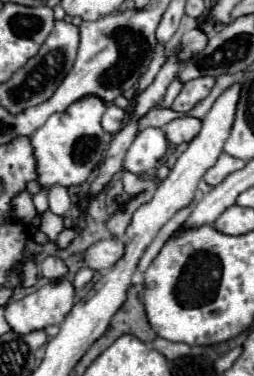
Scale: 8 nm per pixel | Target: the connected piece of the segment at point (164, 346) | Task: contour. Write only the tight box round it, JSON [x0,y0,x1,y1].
[152,337,190,359]

